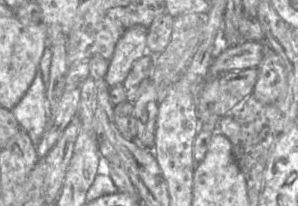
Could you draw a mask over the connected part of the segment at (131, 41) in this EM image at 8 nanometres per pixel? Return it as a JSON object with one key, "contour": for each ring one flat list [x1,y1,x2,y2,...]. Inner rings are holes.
{"contour":[[135,25,127,29,118,40,109,60,105,81,109,88,123,84,134,63,147,52,148,28]]}

